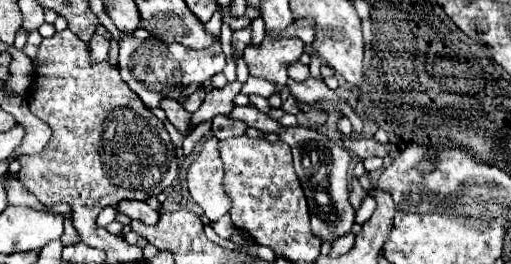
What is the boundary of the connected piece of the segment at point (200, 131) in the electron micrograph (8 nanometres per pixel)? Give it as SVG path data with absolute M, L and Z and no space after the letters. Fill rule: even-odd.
M202 122L202 124L198 124L188 136L184 136L184 140L182 143L183 154L190 154L192 150L194 150L194 146L200 142L200 140L204 140L204 138L208 138L212 134L212 122Z

